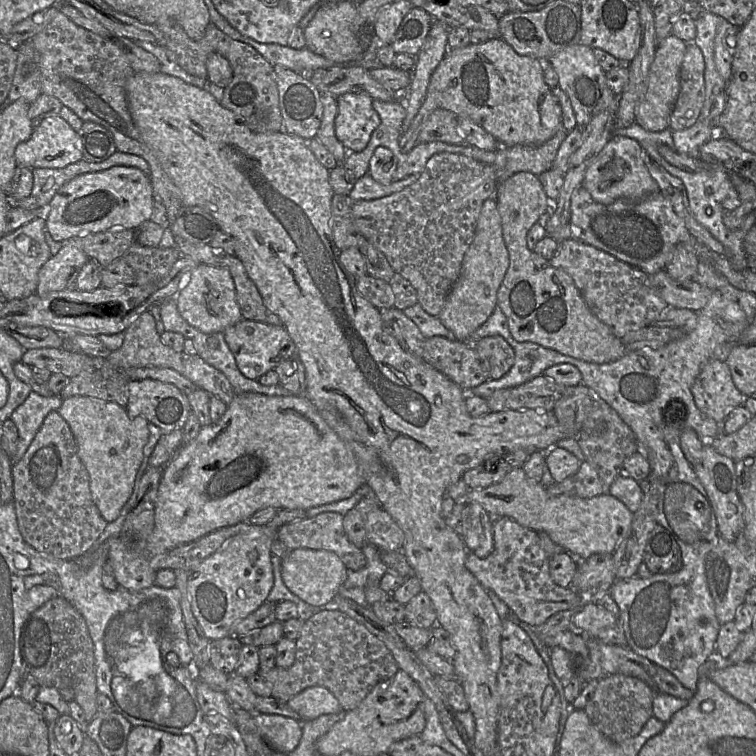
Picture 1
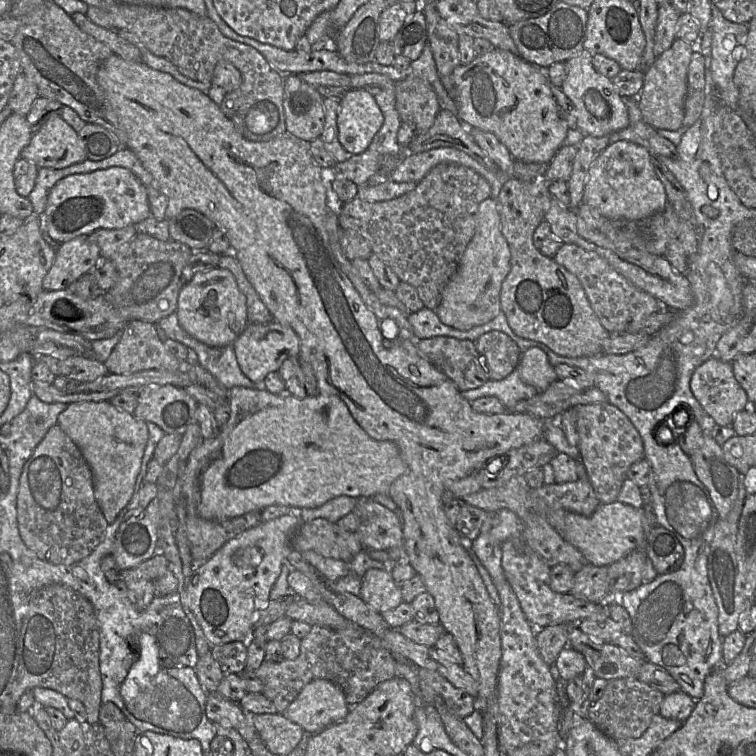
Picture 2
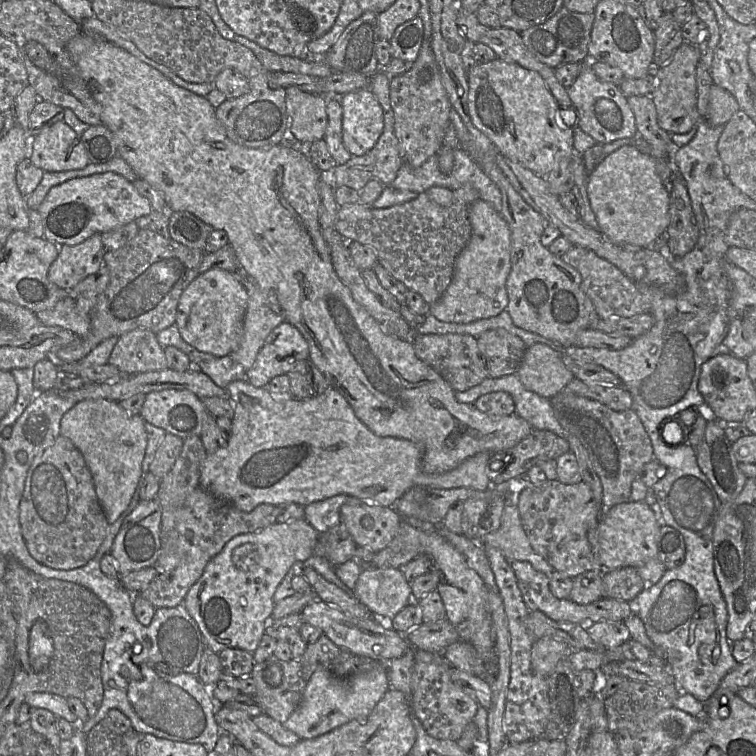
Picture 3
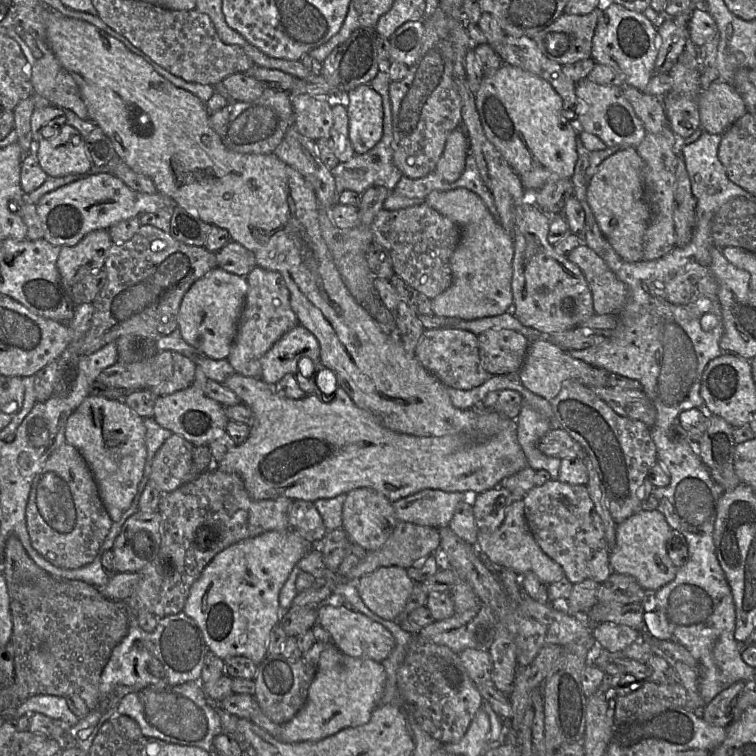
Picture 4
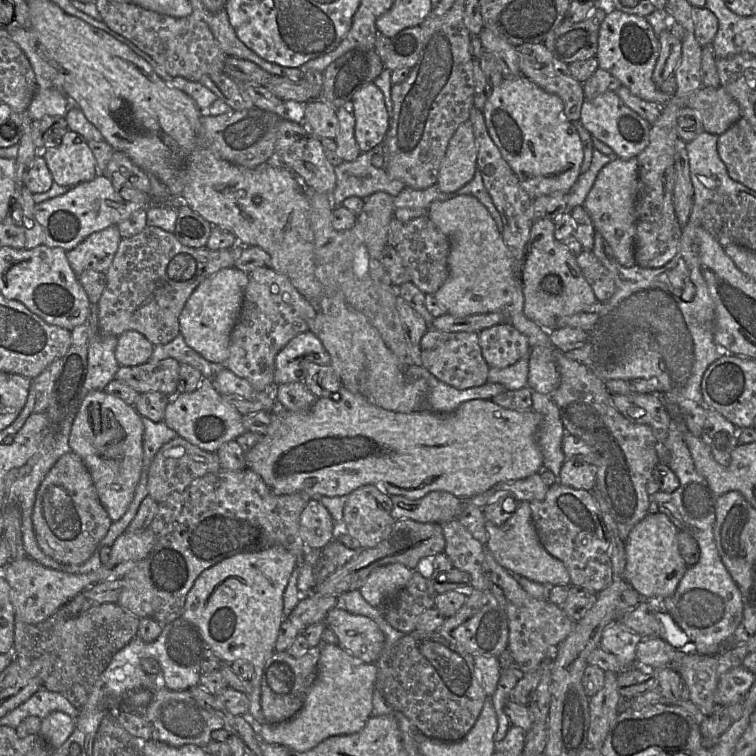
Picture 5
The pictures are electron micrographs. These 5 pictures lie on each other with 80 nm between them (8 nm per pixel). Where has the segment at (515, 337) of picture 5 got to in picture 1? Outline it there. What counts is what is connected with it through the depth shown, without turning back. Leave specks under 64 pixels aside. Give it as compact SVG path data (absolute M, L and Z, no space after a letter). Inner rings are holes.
M500 335L484 337L473 346L491 380L502 378L515 361L513 348Z

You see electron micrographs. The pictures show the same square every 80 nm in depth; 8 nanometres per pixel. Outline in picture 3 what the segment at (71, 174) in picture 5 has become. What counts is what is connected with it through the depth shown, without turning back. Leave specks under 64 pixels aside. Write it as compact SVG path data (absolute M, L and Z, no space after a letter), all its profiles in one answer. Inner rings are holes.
M64 121L31 137L28 158L44 172L78 170L90 163L81 136Z

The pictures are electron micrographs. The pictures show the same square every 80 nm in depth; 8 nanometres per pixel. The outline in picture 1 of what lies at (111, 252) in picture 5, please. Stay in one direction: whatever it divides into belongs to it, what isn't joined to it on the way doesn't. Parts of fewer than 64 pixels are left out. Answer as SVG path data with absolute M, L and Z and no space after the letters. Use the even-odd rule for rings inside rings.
M68 241L61 243L60 250L39 271L36 294L47 295L73 287L77 274L89 260L85 253Z

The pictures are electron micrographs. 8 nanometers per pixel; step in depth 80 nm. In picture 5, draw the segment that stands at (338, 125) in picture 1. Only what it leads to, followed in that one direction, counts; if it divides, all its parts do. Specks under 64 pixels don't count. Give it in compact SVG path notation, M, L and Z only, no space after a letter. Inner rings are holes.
M366 84L354 96L351 110L355 117L355 138L361 152L369 152L382 143L390 128L383 92L374 84Z

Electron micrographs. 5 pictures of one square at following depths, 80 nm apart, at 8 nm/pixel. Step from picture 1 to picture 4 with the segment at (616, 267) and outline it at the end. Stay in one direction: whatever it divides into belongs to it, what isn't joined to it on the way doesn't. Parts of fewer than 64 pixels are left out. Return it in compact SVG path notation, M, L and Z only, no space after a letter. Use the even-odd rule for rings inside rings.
M581 243L566 257L584 274L592 293L595 314L618 314L624 308L628 299L627 286L594 250Z

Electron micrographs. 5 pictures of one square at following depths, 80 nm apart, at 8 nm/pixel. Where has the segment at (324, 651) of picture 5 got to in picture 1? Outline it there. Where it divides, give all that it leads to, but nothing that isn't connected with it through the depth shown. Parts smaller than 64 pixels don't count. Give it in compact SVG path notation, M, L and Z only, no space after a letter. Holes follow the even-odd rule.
M323 686L304 689L288 701L289 707L299 714L302 721L311 721L324 714L342 711L337 698Z

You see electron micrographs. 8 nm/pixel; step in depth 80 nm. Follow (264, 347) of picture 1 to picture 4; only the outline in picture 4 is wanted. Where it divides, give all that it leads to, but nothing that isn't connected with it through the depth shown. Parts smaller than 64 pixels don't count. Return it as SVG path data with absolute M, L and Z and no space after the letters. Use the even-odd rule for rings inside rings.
M298 325L277 340L263 356L260 379L274 385L286 374L295 376L302 358L320 363L320 346L311 332Z

